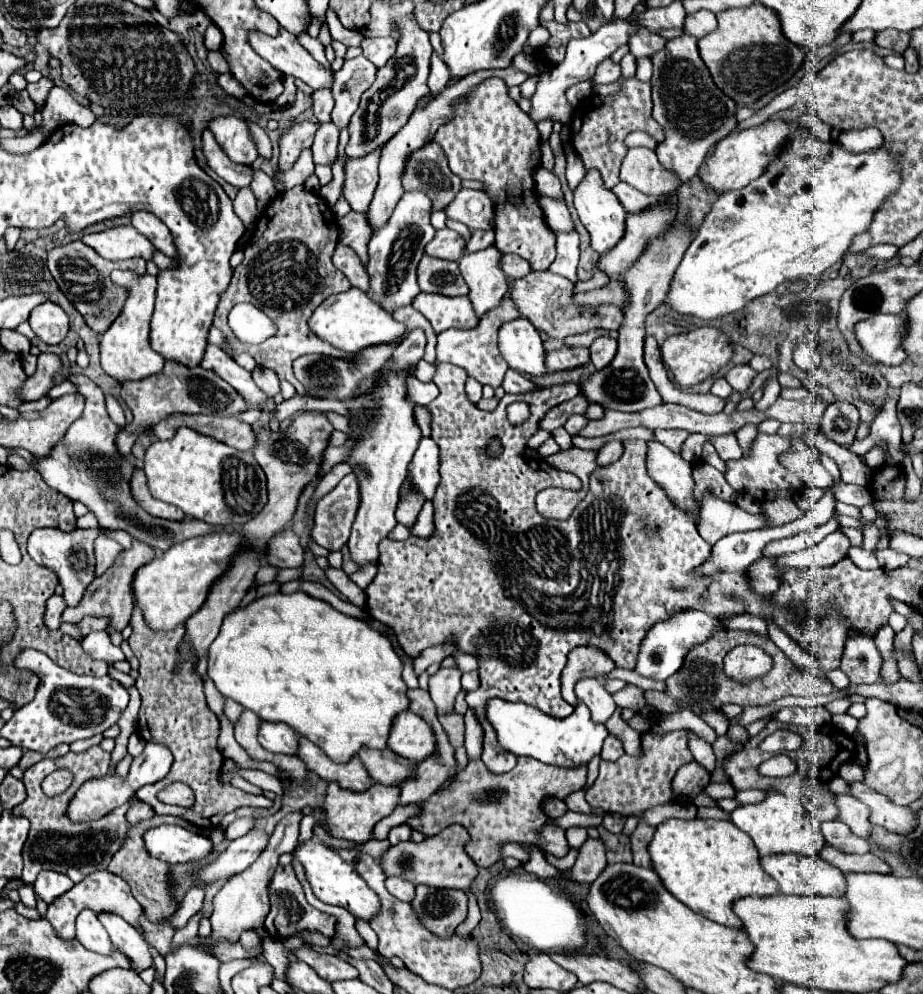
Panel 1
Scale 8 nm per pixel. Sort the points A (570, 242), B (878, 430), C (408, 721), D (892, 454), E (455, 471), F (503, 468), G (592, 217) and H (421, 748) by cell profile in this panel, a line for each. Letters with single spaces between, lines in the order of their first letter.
A
B D
C H
E F
G

